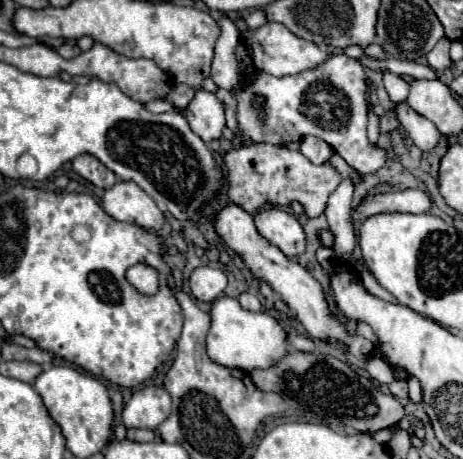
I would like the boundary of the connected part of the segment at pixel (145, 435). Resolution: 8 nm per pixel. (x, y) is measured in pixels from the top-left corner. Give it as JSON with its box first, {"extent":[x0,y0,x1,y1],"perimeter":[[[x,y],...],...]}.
{"extent":[127,429,155,443],"perimeter":[[[127,429],[127,437],[131,441],[139,441],[139,443],[147,443],[155,439],[155,431],[151,429]]]}

